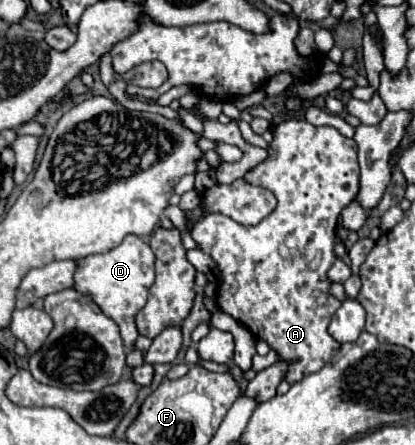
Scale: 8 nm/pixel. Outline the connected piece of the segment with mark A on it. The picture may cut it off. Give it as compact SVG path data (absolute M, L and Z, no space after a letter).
M287 119L273 129L273 141L267 147L267 159L249 169L243 179L247 183L271 189L277 197L277 207L261 223L245 227L225 215L209 213L205 219L193 225L191 237L197 247L211 255L221 275L217 287L217 307L231 315L237 323L245 325L253 337L267 341L277 351L279 361L287 361L287 383L297 383L305 375L319 371L341 347L327 333L331 317L339 309L341 301L329 295L331 281L327 277L335 257L335 225L341 209L351 203L359 191L359 163L357 145L353 139L343 137L333 127L313 127L305 119Z

